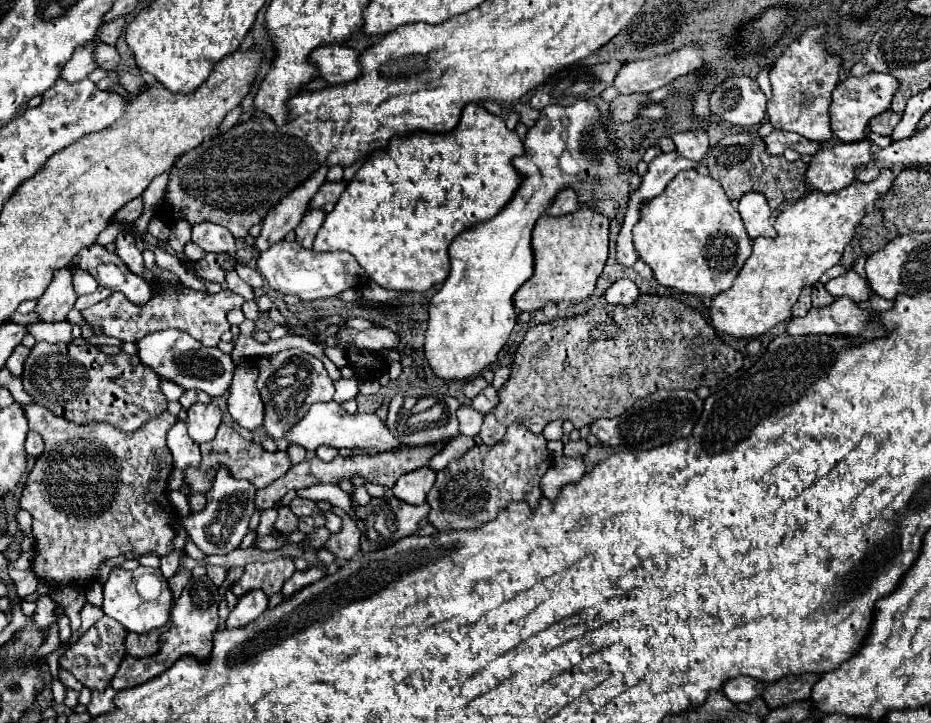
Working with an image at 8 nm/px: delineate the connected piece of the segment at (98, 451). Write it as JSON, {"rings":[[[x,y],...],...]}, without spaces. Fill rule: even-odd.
{"rings":[[[26,405],[24,411],[30,429],[40,433],[44,439],[44,451],[36,459],[34,469],[28,473],[22,495],[18,499],[20,507],[32,515],[32,571],[38,579],[48,583],[50,587],[74,585],[86,591],[90,585],[98,581],[100,567],[108,559],[126,553],[132,553],[134,557],[142,557],[148,553],[164,557],[170,551],[174,551],[176,513],[168,499],[168,477],[174,465],[166,447],[166,433],[178,421],[176,417],[164,411],[134,433],[114,433],[114,427],[106,423],[74,425],[64,417],[50,413],[50,409],[38,405]],[[100,435],[104,435],[104,439],[112,443],[100,443]]]}

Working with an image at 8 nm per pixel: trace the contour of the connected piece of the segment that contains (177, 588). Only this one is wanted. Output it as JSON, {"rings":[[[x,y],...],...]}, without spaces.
{"rings":[[[180,569],[174,577],[168,579],[168,585],[170,585],[172,593],[174,593],[174,601],[180,597],[184,585],[186,585],[190,579],[192,579],[192,571],[190,571],[190,569]]]}

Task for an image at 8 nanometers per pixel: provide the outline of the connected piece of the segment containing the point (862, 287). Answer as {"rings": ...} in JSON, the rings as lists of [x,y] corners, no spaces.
{"rings":[[[848,271],[836,279],[830,279],[826,283],[826,291],[838,299],[838,297],[850,297],[852,301],[866,301],[870,297],[870,287],[866,279],[858,277],[858,273]]]}

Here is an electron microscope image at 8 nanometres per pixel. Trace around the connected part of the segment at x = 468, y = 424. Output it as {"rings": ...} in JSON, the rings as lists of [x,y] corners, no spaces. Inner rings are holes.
{"rings":[[[460,407],[458,409],[458,423],[460,423],[460,433],[468,435],[468,437],[476,437],[480,433],[480,425],[482,425],[484,415],[478,413],[472,407]]]}

